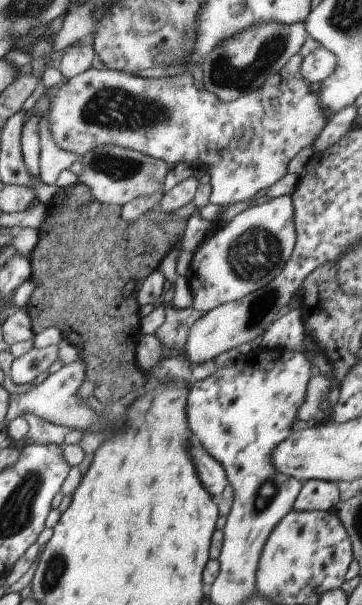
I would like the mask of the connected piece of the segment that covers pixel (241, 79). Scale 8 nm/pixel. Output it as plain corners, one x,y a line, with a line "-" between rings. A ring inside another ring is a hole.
276,21
250,25
248,29
242,29
240,33
220,41
220,45
214,47
201,61
204,88
224,103
252,93
263,87
270,73
279,74
285,71
287,64
299,53
307,37
304,21
292,25
282,25

